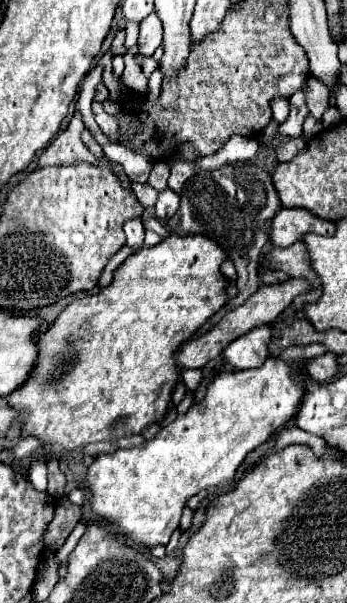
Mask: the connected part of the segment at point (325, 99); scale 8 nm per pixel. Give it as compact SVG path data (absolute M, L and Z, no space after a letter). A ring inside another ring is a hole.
M313 77L307 81L305 87L305 103L309 107L309 113L317 119L323 117L323 113L329 109L329 89L321 81L315 81Z

